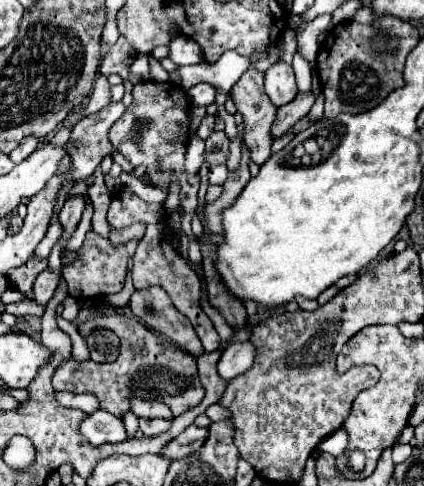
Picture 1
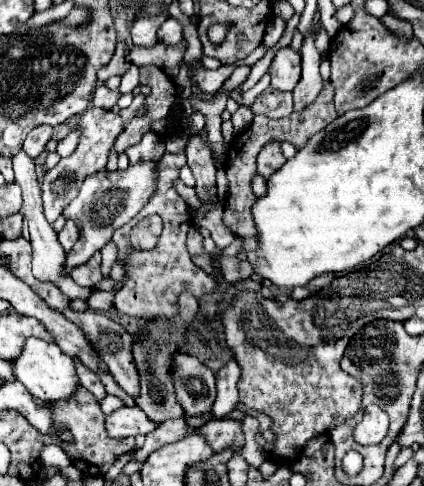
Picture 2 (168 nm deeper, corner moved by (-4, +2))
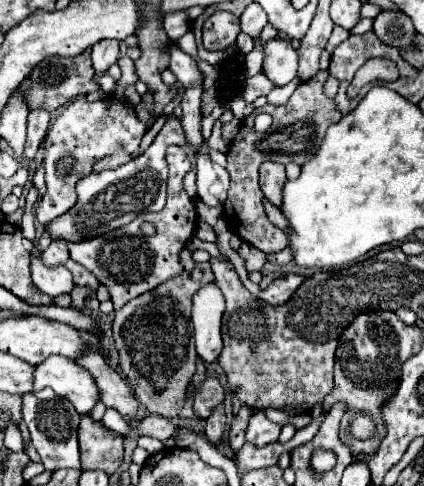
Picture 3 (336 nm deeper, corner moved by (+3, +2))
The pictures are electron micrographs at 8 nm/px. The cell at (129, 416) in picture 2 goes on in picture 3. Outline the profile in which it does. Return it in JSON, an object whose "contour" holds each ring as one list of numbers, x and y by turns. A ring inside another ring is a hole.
{"contour":[[147,416,147,418,137,422,135,430,141,436,149,434,149,436,155,436,159,440,169,440,169,438,173,438,173,434,177,430,177,424,173,424,171,420,167,420,163,416]]}

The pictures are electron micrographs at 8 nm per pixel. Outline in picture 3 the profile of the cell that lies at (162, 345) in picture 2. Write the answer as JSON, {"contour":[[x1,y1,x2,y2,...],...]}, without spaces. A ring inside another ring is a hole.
{"contour":[[197,262,193,270,183,270,179,276,173,276,165,284,129,300,115,312,113,342,119,352,123,376,151,414,177,418,185,406,191,388,189,384,197,370,191,304,193,294,209,282,215,282,209,262]]}

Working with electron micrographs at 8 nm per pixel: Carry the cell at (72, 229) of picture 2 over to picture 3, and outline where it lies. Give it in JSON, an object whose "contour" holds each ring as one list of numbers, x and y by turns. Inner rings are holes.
{"contour":[[53,240,51,246,41,254,41,260,45,266,53,268,53,266,59,266,59,264,65,264,69,260,69,250,65,248,65,240]]}

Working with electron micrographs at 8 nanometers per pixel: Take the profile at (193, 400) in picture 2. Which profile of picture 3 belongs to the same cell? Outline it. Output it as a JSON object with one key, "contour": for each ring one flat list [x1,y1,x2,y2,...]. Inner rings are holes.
{"contour":[[207,378,201,386,197,386,191,392,193,398,193,408,197,412,199,418,209,418,209,414,213,414,213,410,223,404,225,400,225,390,221,388,217,378]]}

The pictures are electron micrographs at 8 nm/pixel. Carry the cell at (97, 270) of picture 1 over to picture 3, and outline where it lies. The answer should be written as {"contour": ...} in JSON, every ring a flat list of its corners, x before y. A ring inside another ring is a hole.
{"contour":[[67,260,65,262,65,268,73,274,73,280,75,280,75,286,87,286,91,290,97,290,99,282,95,280,95,276,87,270,87,268,81,268,81,264,73,262,73,260]]}

